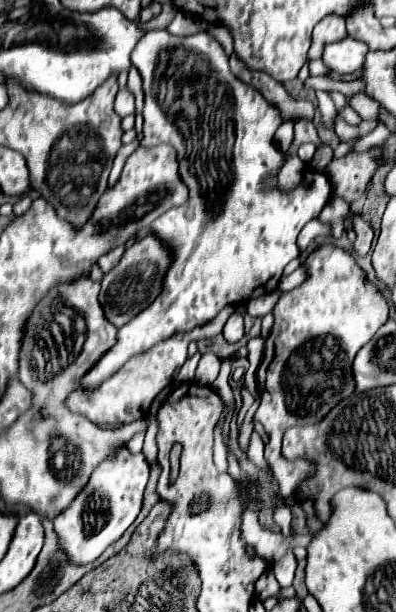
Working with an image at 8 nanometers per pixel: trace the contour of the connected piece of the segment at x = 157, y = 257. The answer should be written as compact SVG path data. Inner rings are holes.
M147 234L143 240L127 248L121 262L101 280L99 302L105 310L105 316L117 328L129 322L135 314L139 314L145 306L149 306L159 296L163 274L167 272L167 268L169 268L169 250L153 234Z

